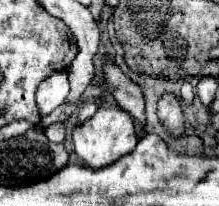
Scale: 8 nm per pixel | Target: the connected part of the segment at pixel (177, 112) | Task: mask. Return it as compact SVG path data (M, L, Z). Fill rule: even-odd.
M165 92L159 100L159 108L157 114L161 118L161 122L167 126L167 130L175 136L181 136L185 130L185 118L183 118L183 110L181 110L181 100L173 94L173 92Z

